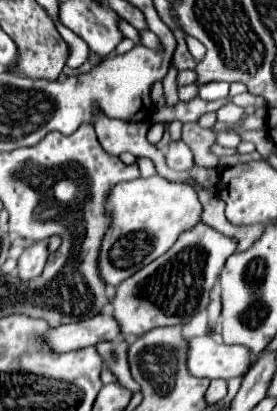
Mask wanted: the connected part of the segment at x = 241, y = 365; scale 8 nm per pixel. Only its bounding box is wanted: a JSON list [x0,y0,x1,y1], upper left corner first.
[188,336,252,378]

